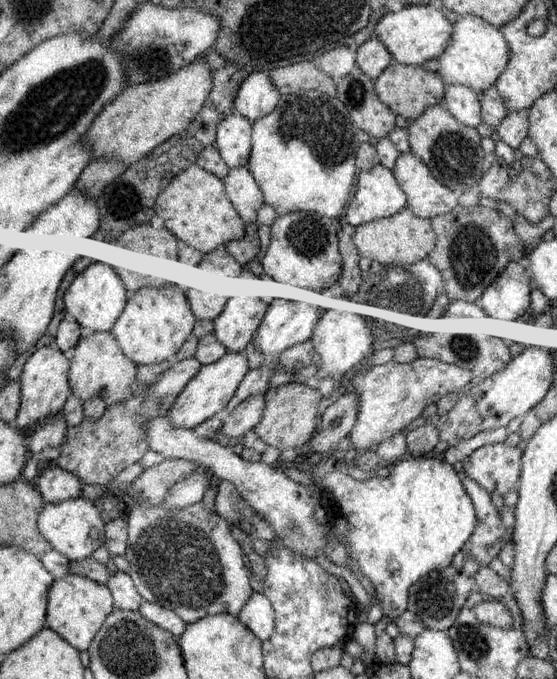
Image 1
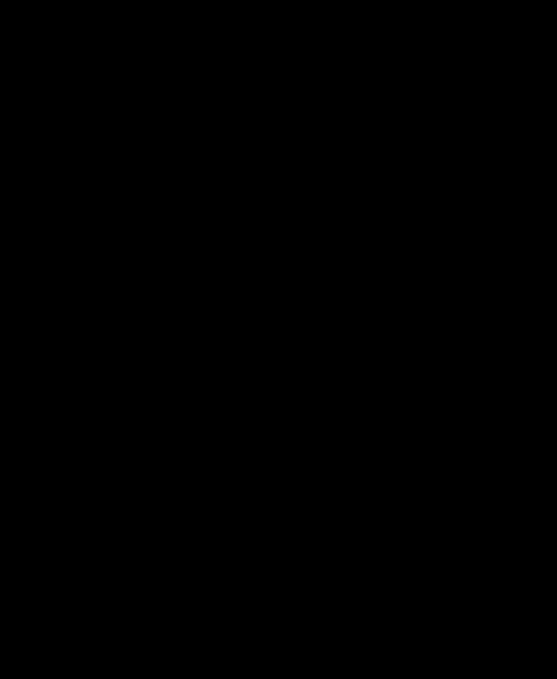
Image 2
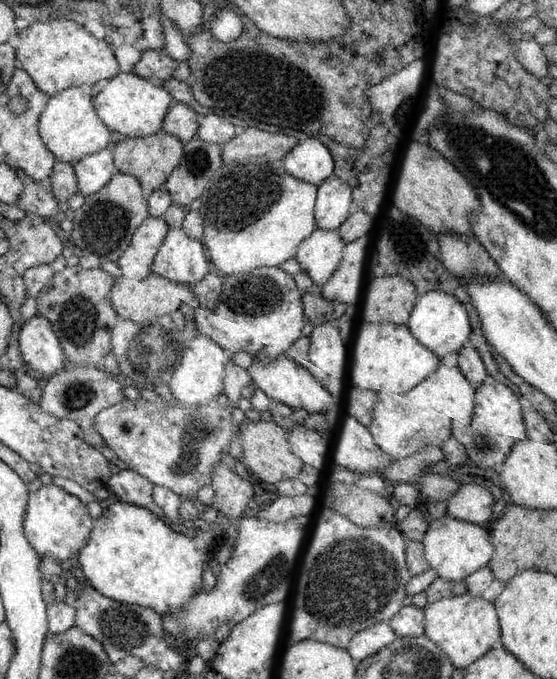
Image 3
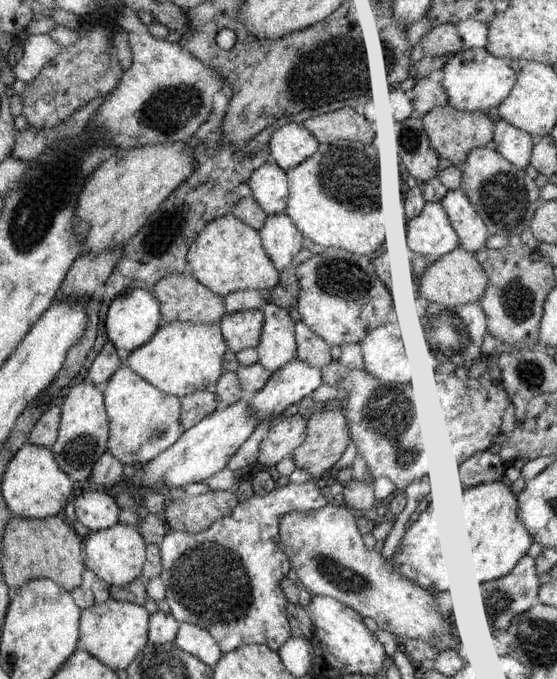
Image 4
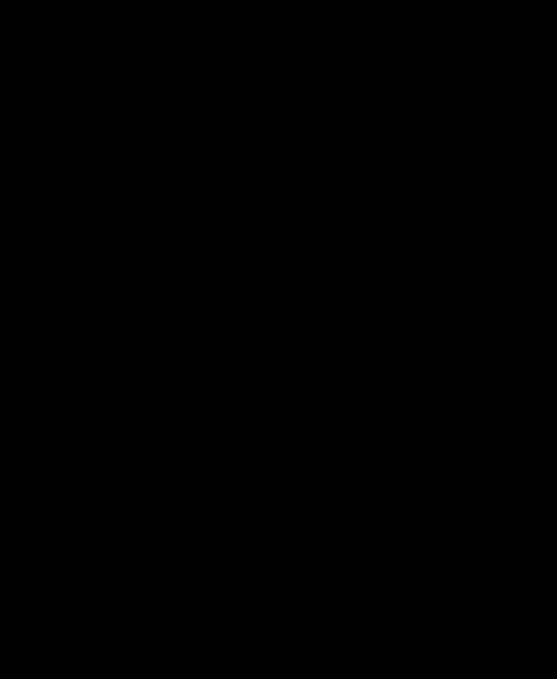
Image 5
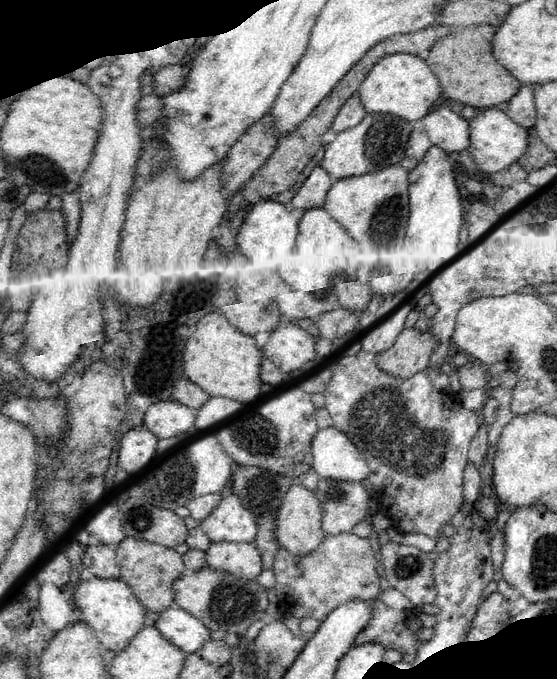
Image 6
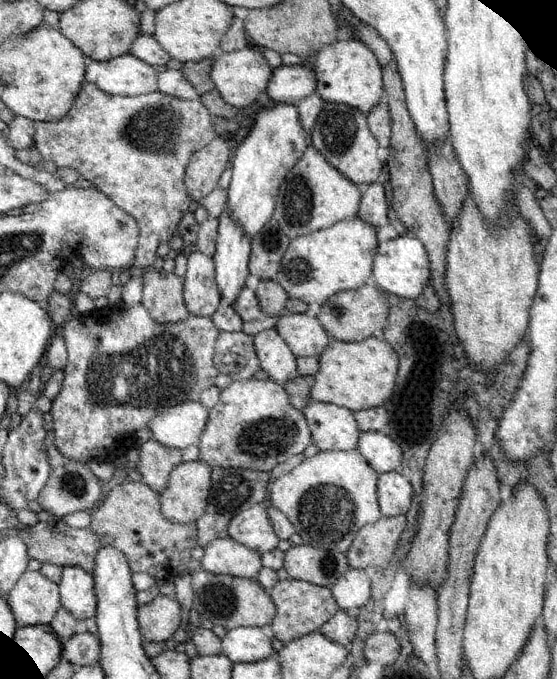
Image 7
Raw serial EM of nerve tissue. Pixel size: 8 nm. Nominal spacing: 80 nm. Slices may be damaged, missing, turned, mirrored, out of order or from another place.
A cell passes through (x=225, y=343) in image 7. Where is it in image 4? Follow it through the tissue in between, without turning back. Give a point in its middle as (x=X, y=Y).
(x=312, y=349)

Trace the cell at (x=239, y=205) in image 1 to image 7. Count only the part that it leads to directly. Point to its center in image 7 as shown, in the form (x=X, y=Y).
(x=333, y=428)

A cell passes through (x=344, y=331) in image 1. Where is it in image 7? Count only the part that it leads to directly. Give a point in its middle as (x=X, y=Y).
(x=181, y=425)

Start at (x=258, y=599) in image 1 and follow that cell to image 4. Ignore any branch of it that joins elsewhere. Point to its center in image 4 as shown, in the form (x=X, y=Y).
(x=297, y=653)

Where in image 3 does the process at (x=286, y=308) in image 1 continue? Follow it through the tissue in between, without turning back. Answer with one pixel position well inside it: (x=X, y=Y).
(x=283, y=382)

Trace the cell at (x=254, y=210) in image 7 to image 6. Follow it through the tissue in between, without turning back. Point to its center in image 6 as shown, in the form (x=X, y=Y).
(x=436, y=210)

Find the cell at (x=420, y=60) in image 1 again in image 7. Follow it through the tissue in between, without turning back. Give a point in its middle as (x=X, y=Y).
(x=306, y=663)

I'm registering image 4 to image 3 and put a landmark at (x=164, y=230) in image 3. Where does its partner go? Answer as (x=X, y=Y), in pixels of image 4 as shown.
(x=443, y=207)

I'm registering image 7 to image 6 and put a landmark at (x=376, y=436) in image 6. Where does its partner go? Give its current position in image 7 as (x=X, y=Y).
(x=154, y=385)

